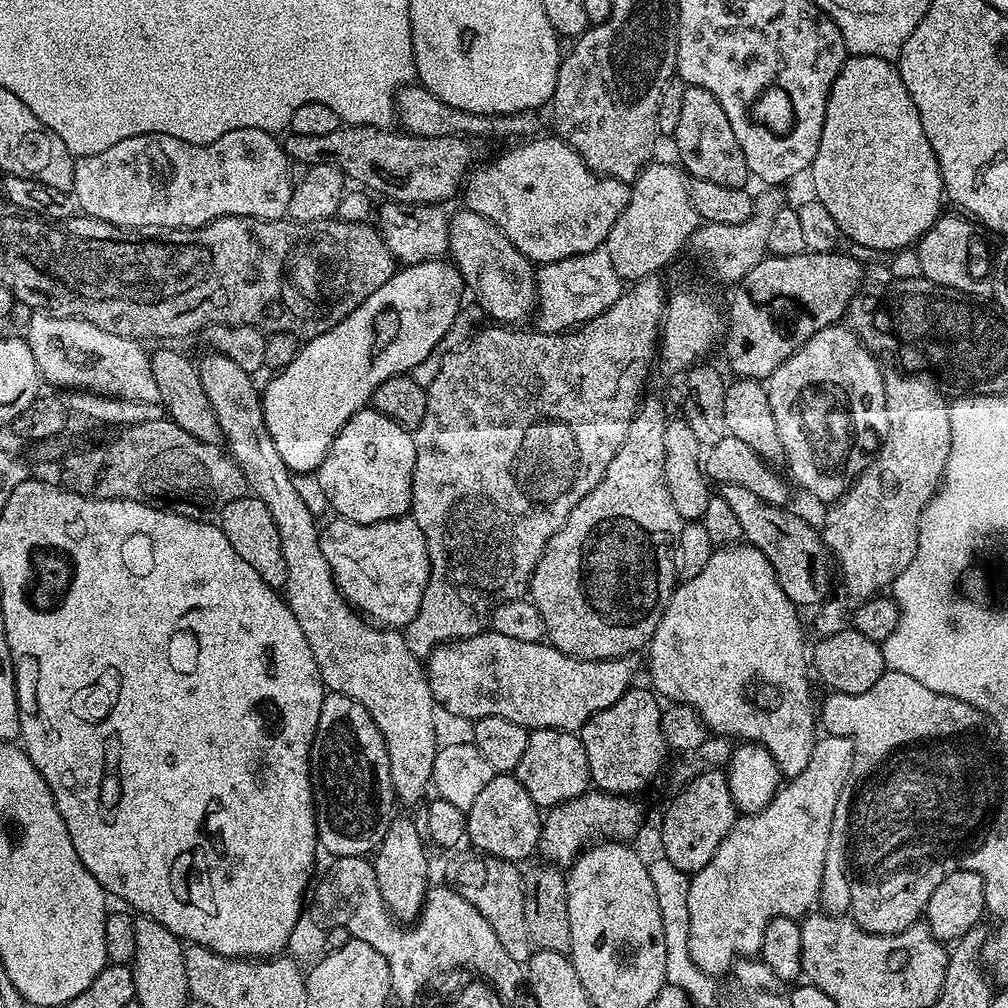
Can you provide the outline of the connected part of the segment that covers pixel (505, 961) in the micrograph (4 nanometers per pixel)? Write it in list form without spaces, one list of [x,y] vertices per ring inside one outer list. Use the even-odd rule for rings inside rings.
[[[338,856],[331,863],[332,865],[325,870],[324,877],[320,881],[317,879],[311,889],[310,911],[314,919],[325,930],[332,927],[348,930],[351,939],[361,940],[374,946],[374,950],[378,950],[378,954],[382,954],[382,958],[386,958],[386,962],[390,966],[393,997],[409,996],[412,998],[413,991],[425,981],[434,966],[444,967],[465,963],[474,966],[483,980],[487,980],[489,986],[505,1002],[511,1001],[511,996],[519,990],[520,984],[522,988],[526,980],[525,965],[514,962],[514,958],[510,958],[508,951],[502,947],[502,942],[498,942],[498,934],[494,934],[490,922],[486,922],[486,918],[482,918],[482,914],[478,914],[478,910],[474,910],[474,906],[470,906],[470,902],[466,902],[466,898],[462,898],[462,894],[458,894],[447,886],[429,887],[428,894],[424,898],[424,908],[414,923],[411,926],[401,926],[382,902],[382,890],[378,890],[378,878],[372,869],[371,859],[363,856]]]

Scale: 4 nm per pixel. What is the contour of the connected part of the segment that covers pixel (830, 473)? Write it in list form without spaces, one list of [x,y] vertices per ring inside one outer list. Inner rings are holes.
[[[833,326],[818,330],[798,349],[793,356],[786,358],[786,362],[782,362],[782,366],[778,366],[778,370],[774,370],[774,374],[769,376],[766,381],[768,389],[768,401],[770,402],[770,410],[774,410],[774,423],[778,425],[778,434],[782,437],[782,446],[784,447],[784,460],[786,464],[792,467],[791,479],[801,484],[810,495],[816,500],[828,500],[827,502],[835,502],[847,492],[853,480],[868,467],[870,461],[878,452],[878,436],[876,440],[876,419],[881,419],[884,410],[884,378],[885,373],[880,372],[881,362],[872,352],[865,347],[859,337],[852,332],[848,326]]]

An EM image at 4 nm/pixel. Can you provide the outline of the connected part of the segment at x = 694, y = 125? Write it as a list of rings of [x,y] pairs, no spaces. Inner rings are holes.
[[[685,87],[682,94],[682,115],[678,117],[674,143],[680,151],[679,163],[689,177],[718,182],[718,186],[731,188],[744,188],[747,180],[750,180],[746,158],[742,154],[742,146],[738,146],[738,138],[734,138],[730,118],[726,118],[722,102],[718,102],[718,98],[710,94],[710,90]]]

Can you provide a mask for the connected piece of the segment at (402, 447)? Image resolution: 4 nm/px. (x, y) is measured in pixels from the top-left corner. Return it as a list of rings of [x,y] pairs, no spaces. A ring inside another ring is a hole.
[[[369,406],[338,430],[318,469],[320,488],[337,517],[359,524],[393,520],[411,509],[415,457],[413,433]]]

